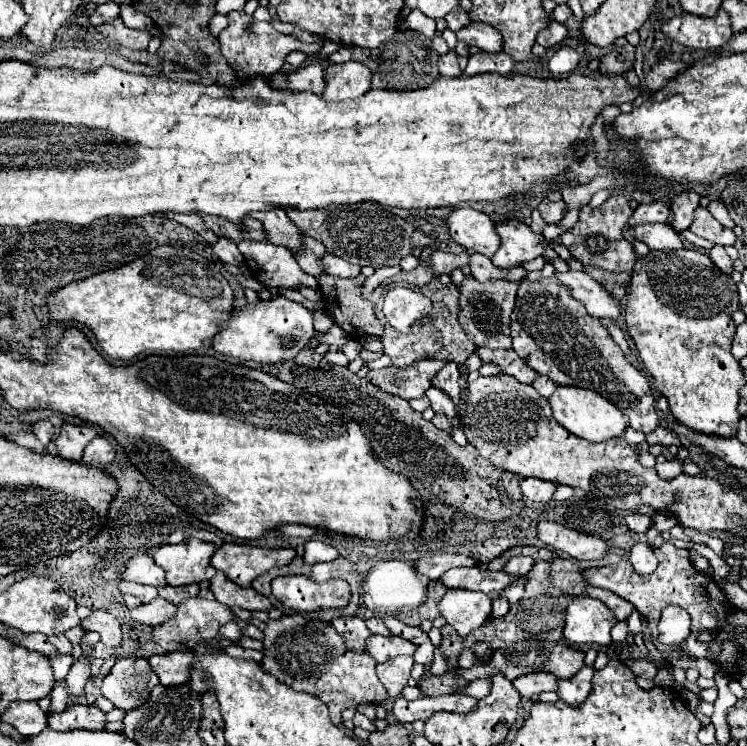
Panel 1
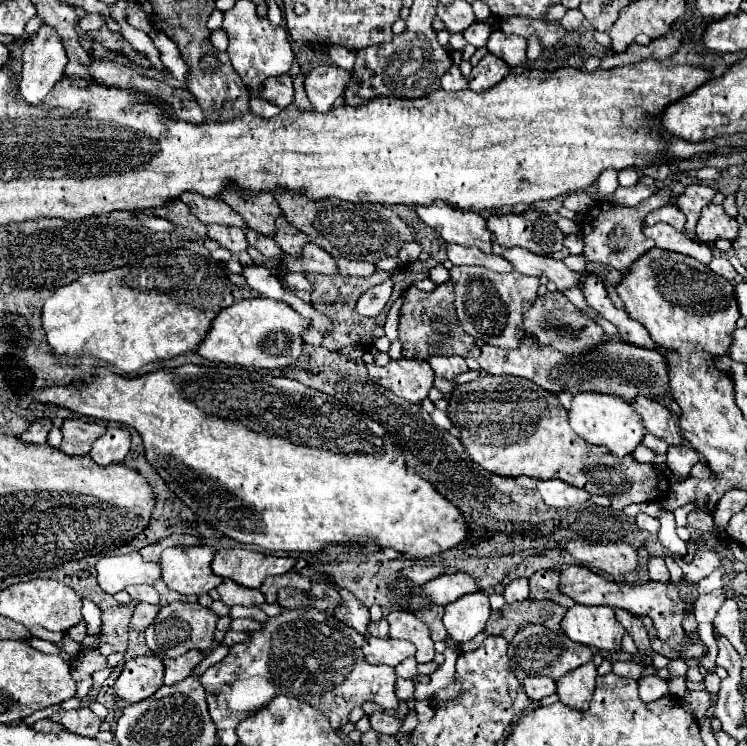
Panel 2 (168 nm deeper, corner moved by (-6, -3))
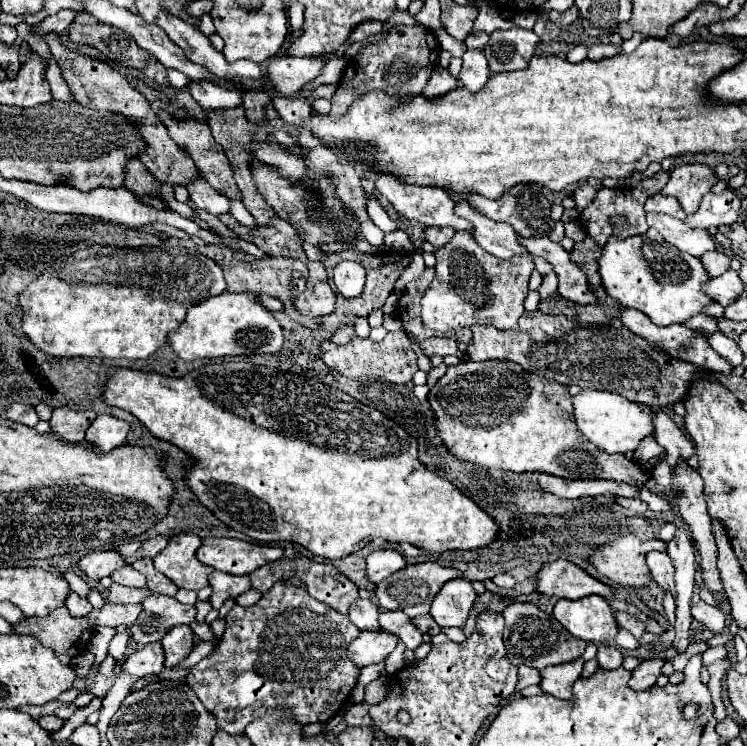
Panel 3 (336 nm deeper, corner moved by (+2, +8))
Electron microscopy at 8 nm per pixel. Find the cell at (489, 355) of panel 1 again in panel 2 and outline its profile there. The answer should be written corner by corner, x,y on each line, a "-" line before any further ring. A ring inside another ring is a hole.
526,335
520,347
516,349
500,349
484,343
482,353
478,357
478,365
490,375
516,375
516,377
530,379
548,393
568,391
572,395
578,395
578,393
596,391
596,393
622,397
624,401
630,403
640,395
658,401
660,397
666,397
670,393
668,363
664,355
660,351
636,347
624,341
598,343
592,351
584,355
562,355
560,351
548,345
540,347
534,335

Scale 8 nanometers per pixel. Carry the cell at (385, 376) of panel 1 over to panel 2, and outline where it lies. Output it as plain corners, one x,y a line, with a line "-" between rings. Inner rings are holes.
400,357
398,361
390,361
384,367
366,365
366,369
372,381
380,383
410,403
420,403
427,397
434,381
434,371
426,361
418,359

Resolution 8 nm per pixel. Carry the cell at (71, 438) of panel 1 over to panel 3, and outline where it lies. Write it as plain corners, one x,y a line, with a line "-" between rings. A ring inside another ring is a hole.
62,406
62,408
54,408
54,414
50,418
50,428
52,428
52,434
58,436
60,440
82,442
84,432
88,430
88,426
92,424
94,418
96,418
96,414
90,410
74,412
74,410

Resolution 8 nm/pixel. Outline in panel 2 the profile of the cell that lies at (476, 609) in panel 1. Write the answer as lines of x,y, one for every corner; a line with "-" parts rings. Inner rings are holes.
470,593
456,603
444,607
444,627
458,645
474,639
490,617
488,597
484,593

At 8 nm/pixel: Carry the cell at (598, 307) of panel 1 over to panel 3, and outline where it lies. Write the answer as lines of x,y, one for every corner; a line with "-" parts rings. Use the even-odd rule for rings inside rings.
466,200
456,204
456,214
474,224
472,234
474,234
474,240
480,244
480,248
498,256
500,260
510,260
512,256
528,254
528,250
518,242
516,232
508,224
500,224
484,218
482,214
474,212

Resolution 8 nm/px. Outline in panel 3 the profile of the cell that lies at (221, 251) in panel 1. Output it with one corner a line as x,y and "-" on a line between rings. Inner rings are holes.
198,180
196,184
190,184
188,186
188,192
190,192
190,200
200,208
200,210
206,210
214,216
222,216
222,214
228,214
228,208
230,208
230,200
222,194
218,194
216,190
212,190
212,186
206,184
206,180

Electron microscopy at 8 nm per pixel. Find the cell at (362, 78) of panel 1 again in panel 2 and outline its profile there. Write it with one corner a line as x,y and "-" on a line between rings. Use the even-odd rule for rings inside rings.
332,63
312,69
304,79
304,89
316,111
326,113
332,107
332,103
344,93
350,77
352,73

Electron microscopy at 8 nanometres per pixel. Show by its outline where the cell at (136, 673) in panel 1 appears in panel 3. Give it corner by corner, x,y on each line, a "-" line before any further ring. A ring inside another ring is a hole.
160,642
146,644
144,648
132,652
122,664
122,672
138,678
158,674
162,668
164,668
164,650

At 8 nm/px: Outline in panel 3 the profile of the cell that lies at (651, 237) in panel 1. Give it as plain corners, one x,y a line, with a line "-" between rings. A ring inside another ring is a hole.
648,214
646,218
648,218
650,228
656,228
668,244
676,246
682,252
688,252
688,254
700,258
704,252
716,248
716,242
708,234
708,230
690,228
682,220
676,220
672,216
664,216
664,214

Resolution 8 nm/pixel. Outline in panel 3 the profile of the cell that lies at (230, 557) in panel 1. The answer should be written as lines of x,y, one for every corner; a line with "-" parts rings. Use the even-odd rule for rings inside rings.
206,538
196,552
198,560
228,574
250,574
256,568
280,560
284,548
252,544
236,538

